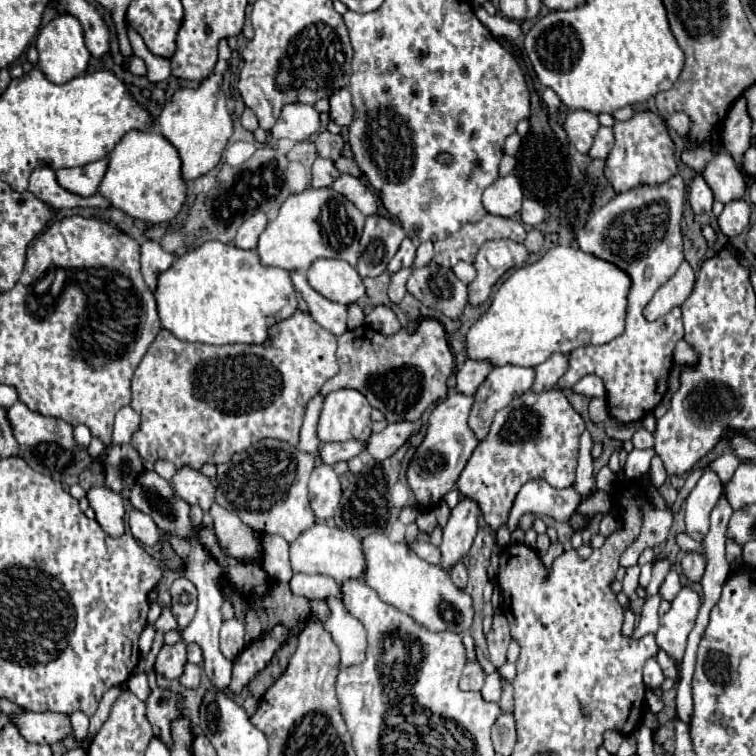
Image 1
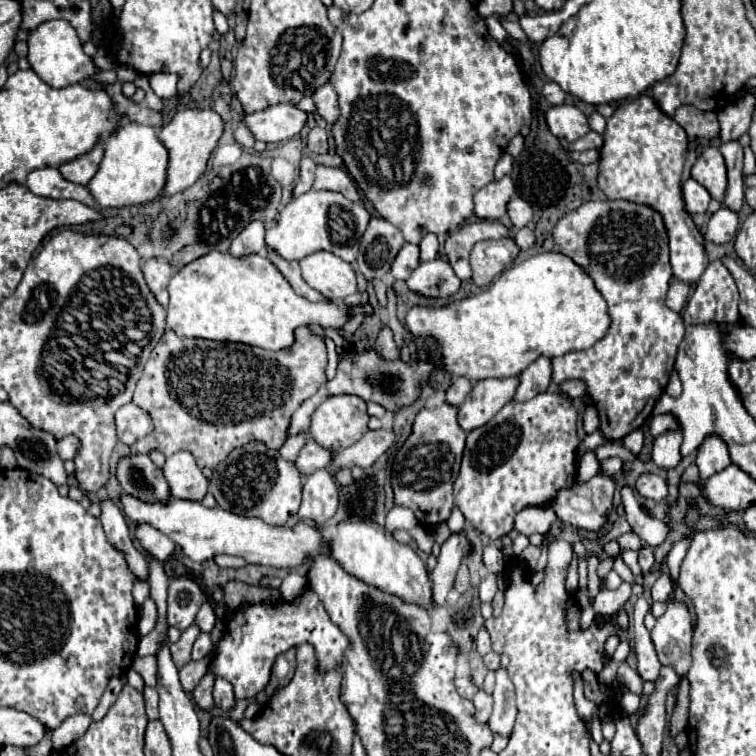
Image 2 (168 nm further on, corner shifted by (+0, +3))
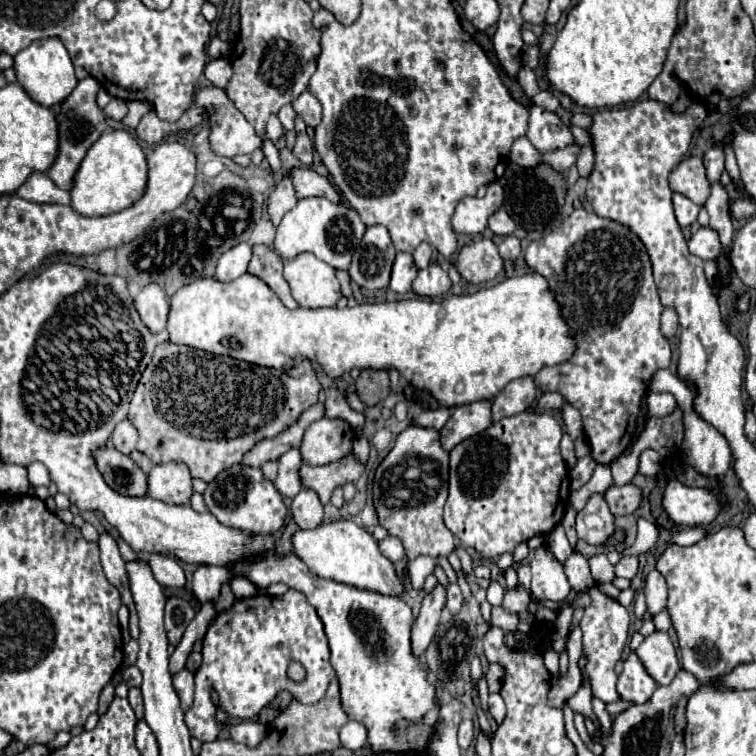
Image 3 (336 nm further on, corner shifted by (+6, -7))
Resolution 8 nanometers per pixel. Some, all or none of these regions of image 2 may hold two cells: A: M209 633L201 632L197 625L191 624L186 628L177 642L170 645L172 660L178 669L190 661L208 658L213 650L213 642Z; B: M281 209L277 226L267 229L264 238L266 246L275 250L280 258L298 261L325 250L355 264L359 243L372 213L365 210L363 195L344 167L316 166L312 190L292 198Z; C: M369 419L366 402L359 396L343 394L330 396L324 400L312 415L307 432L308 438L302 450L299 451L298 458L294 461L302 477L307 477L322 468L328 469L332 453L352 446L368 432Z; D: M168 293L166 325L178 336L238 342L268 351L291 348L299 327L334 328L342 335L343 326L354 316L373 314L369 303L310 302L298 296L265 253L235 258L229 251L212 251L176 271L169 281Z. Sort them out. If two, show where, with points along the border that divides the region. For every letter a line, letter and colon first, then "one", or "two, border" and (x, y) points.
A: two, border (201, 632), (194, 639), (191, 646), (192, 660)
B: two, border (312, 190), (339, 191), (352, 201), (362, 202)
C: two, border (308, 436), (320, 445), (331, 453)
D: one

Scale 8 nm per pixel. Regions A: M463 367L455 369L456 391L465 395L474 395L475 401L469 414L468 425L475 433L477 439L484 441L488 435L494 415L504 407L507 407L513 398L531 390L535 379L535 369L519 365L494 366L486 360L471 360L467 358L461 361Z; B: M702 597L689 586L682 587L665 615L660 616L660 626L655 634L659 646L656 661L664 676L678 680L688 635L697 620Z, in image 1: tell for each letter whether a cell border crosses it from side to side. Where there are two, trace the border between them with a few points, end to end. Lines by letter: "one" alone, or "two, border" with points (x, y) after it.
A: two, border (494, 366), (480, 383), (474, 394)
B: two, border (659, 648), (670, 657), (678, 667)

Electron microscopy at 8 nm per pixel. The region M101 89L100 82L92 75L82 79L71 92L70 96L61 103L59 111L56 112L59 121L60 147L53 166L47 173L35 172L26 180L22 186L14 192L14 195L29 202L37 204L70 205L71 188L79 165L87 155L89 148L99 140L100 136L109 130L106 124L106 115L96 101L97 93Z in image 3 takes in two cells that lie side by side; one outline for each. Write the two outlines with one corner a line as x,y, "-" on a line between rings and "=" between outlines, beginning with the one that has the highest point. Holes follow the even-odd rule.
92,75
87,76
77,84
70,96
61,103
59,111
56,112
59,121
60,147
57,159
53,166
49,168
47,176
61,190
71,191
75,174
77,174
83,158
87,155
87,151
99,140
101,135
109,130
106,124
106,115
104,115
104,111
96,101
96,96
100,89
100,82
=
35,172
22,186
14,192
14,195
29,202
37,204
70,205
70,191
61,190
47,173

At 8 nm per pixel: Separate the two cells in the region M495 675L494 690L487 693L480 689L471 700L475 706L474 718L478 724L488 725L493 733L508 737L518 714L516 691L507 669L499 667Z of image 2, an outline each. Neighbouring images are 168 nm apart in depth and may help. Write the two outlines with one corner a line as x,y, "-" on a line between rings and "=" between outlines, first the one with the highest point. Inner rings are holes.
499,667
495,671
495,675
495,688
491,692
491,695
493,695
493,710
487,725
493,733
508,737
518,714
516,691
509,674
507,674
507,669
=
480,689
476,692
476,695
474,695
471,701
475,706
475,722
480,725
487,725
493,710
493,695
489,692
487,693
483,689

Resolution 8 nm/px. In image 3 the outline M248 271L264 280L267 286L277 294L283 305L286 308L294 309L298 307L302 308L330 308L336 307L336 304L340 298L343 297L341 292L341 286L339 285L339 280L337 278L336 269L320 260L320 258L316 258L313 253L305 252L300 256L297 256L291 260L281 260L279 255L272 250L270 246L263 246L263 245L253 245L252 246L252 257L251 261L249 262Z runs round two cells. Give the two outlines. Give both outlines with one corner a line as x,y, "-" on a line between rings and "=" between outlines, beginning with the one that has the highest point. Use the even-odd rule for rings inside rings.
253,245
248,271
254,276
261,278
261,280
264,280
267,286
281,299
286,308
298,308
299,303
293,298
291,287
283,277
283,261
272,250
272,247
=
305,252
291,260
283,261
283,277
291,287
291,293
295,301
302,308
330,308
336,307
340,298
343,297
341,286
337,278
336,269
316,258
313,253

